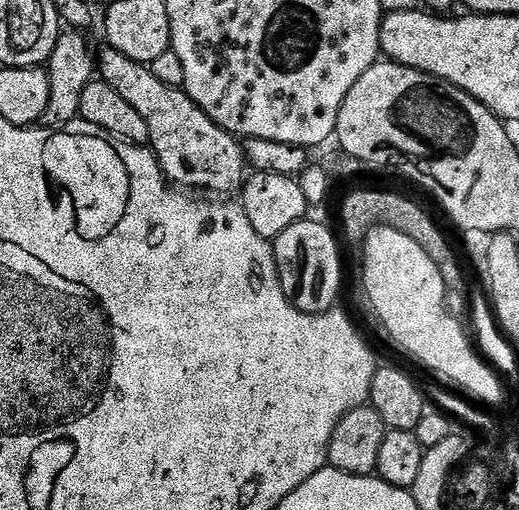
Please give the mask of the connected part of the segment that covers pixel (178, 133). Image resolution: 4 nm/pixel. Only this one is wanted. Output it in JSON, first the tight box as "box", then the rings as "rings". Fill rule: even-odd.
{"box":[98,45,246,193],"rings":[[[107,45],[101,47],[101,51],[100,48],[98,51],[99,78],[106,85],[110,85],[110,89],[117,91],[146,121],[150,150],[159,161],[165,178],[179,188],[193,187],[196,191],[218,191],[220,193],[239,192],[246,178],[246,160],[241,140],[226,129],[214,125],[214,121],[210,121],[210,117],[206,117],[206,113],[202,113],[202,109],[194,105],[194,101],[184,90],[158,81],[158,77],[154,77],[149,64],[130,61],[126,53],[118,53],[118,49],[113,47]]]}

